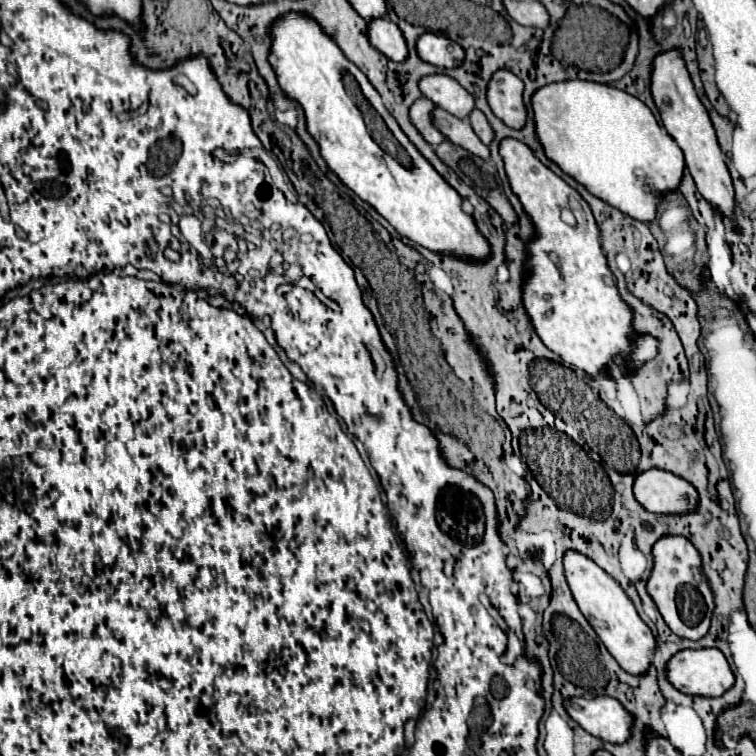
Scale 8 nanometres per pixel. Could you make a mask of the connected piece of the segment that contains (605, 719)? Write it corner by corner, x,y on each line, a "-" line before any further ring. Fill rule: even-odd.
575,696
563,702
567,714
589,734
613,742
623,744
629,738
629,724
631,716
625,712
625,708
609,698
609,696
595,696
595,698
583,698

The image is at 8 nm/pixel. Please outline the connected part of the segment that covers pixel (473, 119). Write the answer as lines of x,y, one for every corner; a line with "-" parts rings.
471,110
471,114
469,114
469,124
471,124
471,128
475,130
475,134
479,136
479,140
483,142
483,144
489,144
491,142
491,138
493,138
493,130
491,130
491,126
489,126
489,122
487,122
487,118
483,116
483,112
481,110

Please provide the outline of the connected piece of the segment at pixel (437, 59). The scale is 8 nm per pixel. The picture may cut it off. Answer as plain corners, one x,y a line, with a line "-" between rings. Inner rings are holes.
425,32
423,36
419,36
415,48
423,62
429,62
439,68
455,68
465,56
463,48
457,42
433,32

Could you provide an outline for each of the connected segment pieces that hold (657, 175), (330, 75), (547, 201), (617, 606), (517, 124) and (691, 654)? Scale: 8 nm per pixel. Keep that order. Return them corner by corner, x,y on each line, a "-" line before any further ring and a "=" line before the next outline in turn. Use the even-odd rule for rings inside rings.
565,80
535,90
531,104
535,134
545,156
593,196
631,218
641,222
655,218
655,204
647,196
649,182
663,192
679,186
685,168
683,152
639,98
607,84
=
285,12
269,26
271,50
269,64
275,70
277,82
289,100
295,100
307,120
307,132
319,144
327,168
353,190
363,202
371,204
401,236
447,256
485,260
489,256
489,242
479,234
473,216
461,210
461,196
435,172
435,168
419,154
419,150
401,132
393,116
385,110
379,92
369,84
367,76
341,52
333,38
329,38
315,18
307,12
-
347,68
359,82
365,98
383,116
387,128
393,132
401,148
411,158
411,166
399,164
383,152
365,128
363,116
355,102
347,96
341,70
=
503,138
499,144
499,154
505,164
507,180
513,194
521,200
525,214
535,226
535,238
525,244
525,274
521,286
523,308
543,344
553,352
569,352
571,356
561,356
563,364
585,370
595,376
611,358
627,358
629,366
639,366
651,360
657,354
657,340
651,336
641,336
635,342
629,342
631,334
631,310
619,298
615,288
615,276
607,268
607,258
599,244
599,230
591,214
589,204
557,174
553,174
545,164
541,164
535,154
519,140
-
561,208
569,208
575,216
575,226
569,226
561,220
=
569,548
563,554
563,568
565,578
571,588
571,594
581,610
581,614
587,618
591,628
597,632
609,654
621,664
623,670
631,674
641,674
647,670
649,662
653,660
655,650
655,638
647,624
639,618
633,602
627,598
623,588
593,560
589,560
585,554
=
497,70
487,84
487,102
493,114
509,128
521,128
525,124
523,106
523,82
509,70
=
717,648
681,650
667,662
667,680
685,694
721,696
735,682
735,676

